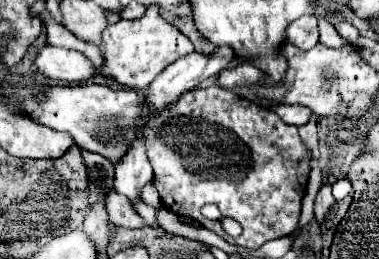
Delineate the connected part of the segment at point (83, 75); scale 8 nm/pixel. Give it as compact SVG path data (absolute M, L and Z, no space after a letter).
M50 44L40 48L34 64L42 74L66 84L82 84L96 76L94 64L84 54L76 50L56 48Z

